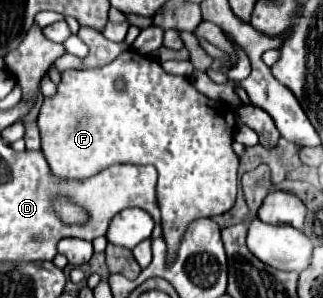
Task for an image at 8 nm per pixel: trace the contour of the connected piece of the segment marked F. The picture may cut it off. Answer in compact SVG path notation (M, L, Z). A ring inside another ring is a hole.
M126 50L122 52L116 60L112 60L110 64L102 66L102 68L86 68L86 70L66 70L62 72L62 82L58 84L58 98L52 100L44 100L40 114L38 114L38 126L40 126L40 136L42 136L42 150L48 158L50 170L56 178L64 178L64 180L84 180L84 178L92 178L98 172L114 166L114 164L152 164L158 170L158 206L162 212L162 232L164 232L164 240L168 242L168 250L170 256L168 260L174 258L178 242L186 230L186 226L196 220L196 218L208 218L208 216L216 216L216 214L224 214L234 206L236 200L236 186L238 186L238 156L232 150L232 140L234 140L234 130L236 130L236 114L234 110L226 104L226 102L214 102L208 96L200 94L188 78L184 76L172 76L166 74L160 66L158 60L148 58L144 54L138 54L136 50ZM116 80L122 80L124 86L118 88Z

